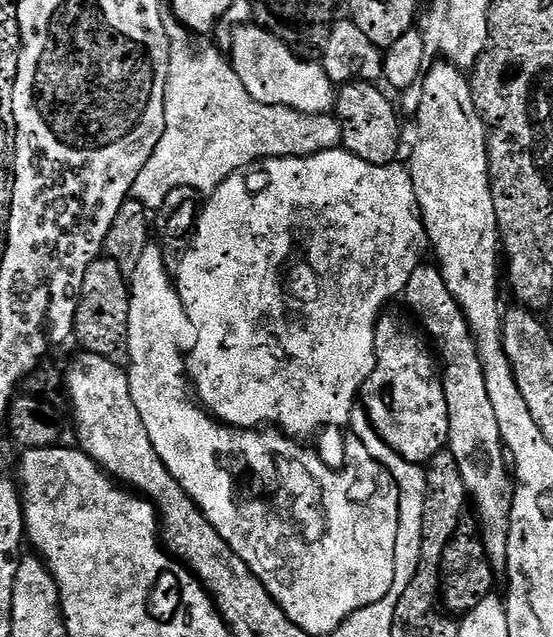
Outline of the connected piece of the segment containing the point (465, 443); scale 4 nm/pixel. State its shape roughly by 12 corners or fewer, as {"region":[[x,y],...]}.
{"region":[[435,264],[402,301],[442,366],[446,449],[503,570],[514,478],[472,330]]}

